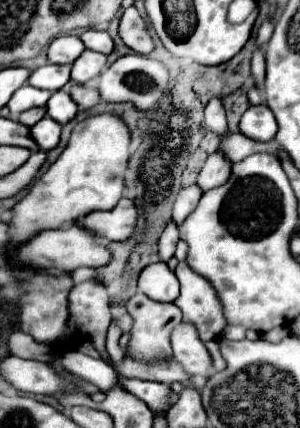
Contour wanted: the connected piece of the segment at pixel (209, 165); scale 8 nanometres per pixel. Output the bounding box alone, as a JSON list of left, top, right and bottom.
[198,152,232,192]

